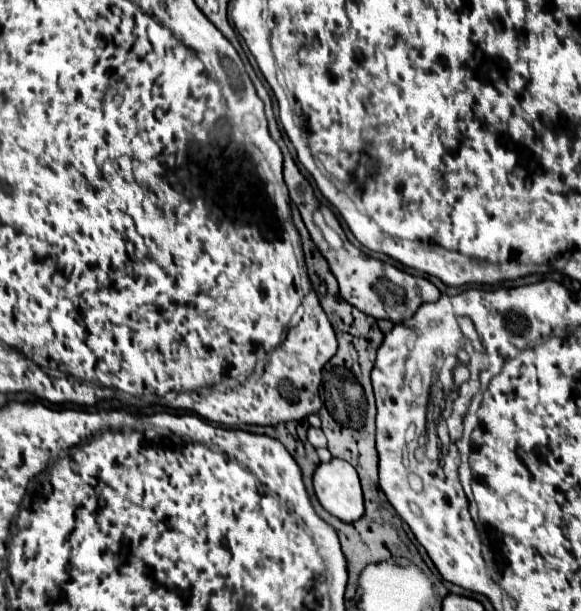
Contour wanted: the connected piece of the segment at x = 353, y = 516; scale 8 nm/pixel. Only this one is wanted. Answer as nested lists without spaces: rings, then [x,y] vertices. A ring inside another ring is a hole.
[[[348,461],[320,463],[314,473],[314,491],[320,505],[344,523],[354,523],[364,515],[360,477]]]

